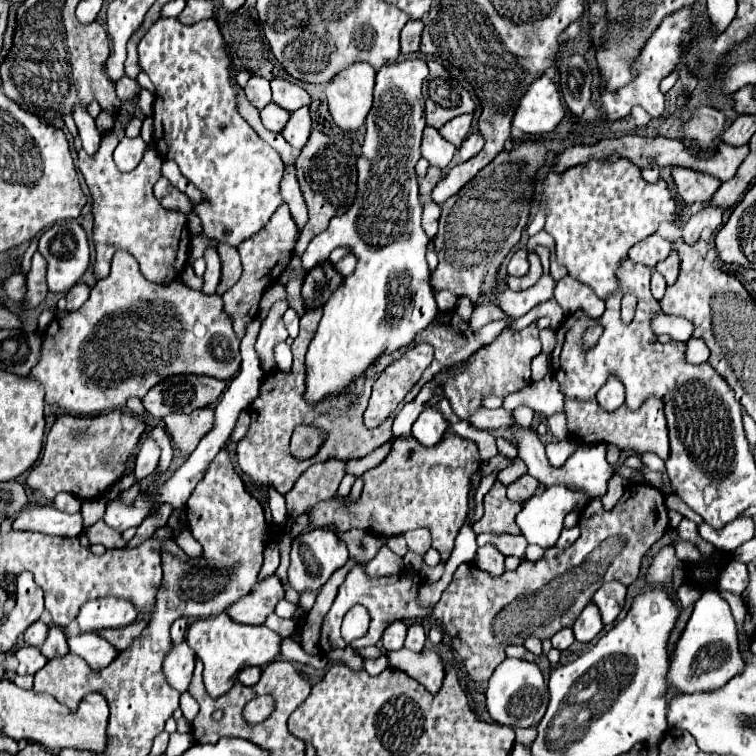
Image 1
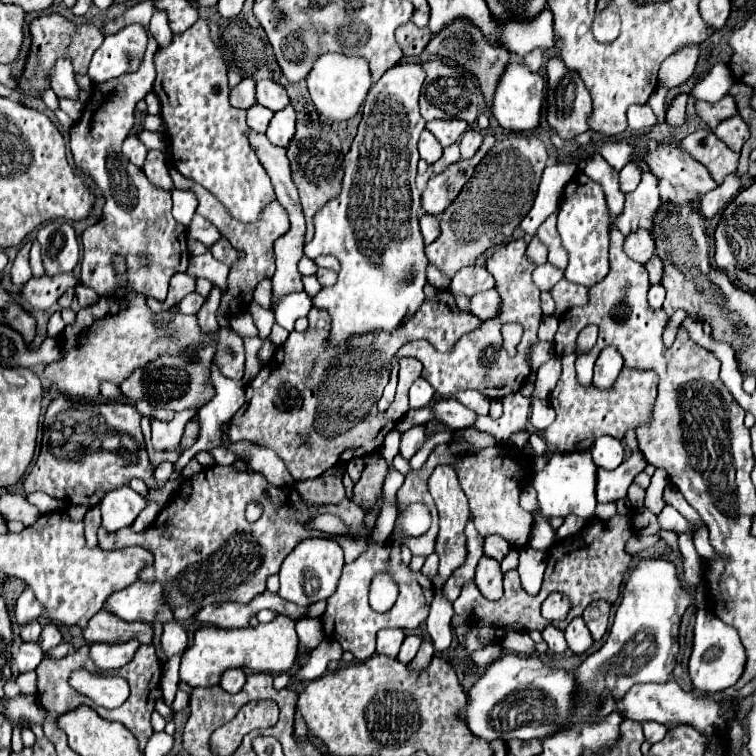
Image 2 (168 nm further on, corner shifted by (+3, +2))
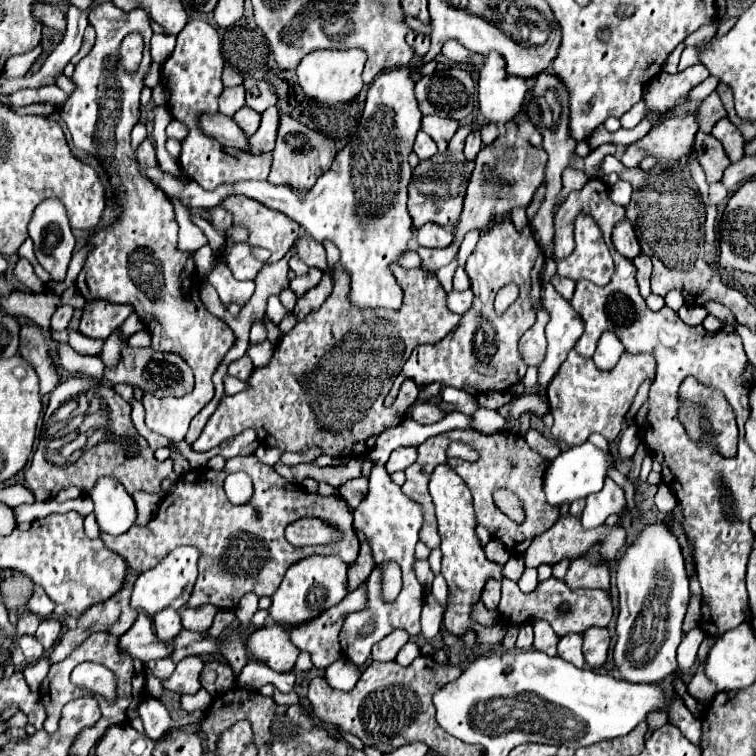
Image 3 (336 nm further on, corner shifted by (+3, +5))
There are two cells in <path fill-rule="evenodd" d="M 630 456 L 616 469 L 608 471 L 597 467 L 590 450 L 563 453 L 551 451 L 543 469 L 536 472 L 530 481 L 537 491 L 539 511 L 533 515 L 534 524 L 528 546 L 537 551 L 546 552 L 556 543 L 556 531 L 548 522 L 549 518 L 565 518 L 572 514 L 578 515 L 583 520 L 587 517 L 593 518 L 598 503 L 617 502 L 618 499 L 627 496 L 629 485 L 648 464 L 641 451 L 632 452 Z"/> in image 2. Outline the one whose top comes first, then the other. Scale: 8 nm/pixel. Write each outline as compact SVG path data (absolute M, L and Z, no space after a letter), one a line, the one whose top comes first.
M590 450L563 453L551 451L543 469L536 472L530 481L532 487L537 491L539 511L533 515L534 524L528 546L537 551L546 552L556 543L556 531L548 522L549 518L565 518L572 514L578 515L583 520L587 517L593 518L598 504L596 500L597 478L598 467L593 462Z
M641 451L632 452L630 456L613 471L598 468L596 484L598 503L617 502L618 499L627 496L629 485L648 464Z

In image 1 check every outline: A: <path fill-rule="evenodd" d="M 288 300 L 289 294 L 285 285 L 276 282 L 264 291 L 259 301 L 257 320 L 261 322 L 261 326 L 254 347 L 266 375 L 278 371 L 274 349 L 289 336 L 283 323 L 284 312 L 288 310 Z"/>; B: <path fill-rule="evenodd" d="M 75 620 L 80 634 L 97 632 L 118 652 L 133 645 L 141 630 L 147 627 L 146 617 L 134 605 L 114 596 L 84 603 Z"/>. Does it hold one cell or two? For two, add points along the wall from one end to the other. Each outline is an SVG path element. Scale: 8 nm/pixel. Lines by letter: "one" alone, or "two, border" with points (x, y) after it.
A: two, border (287, 301), (277, 301), (269, 309), (265, 319), (261, 322)
B: two, border (141, 616), (119, 628), (102, 629), (98, 633)

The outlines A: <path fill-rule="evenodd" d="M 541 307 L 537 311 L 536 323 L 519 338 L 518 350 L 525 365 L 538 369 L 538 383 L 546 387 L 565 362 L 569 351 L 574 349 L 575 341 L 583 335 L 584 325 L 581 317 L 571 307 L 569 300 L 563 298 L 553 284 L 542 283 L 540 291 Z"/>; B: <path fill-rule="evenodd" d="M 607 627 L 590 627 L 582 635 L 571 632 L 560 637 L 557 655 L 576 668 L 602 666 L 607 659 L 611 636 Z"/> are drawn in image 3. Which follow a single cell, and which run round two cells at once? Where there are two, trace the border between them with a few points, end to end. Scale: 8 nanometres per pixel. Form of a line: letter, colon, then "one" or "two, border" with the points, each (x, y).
A: two, border (542, 306), (549, 318), (543, 332), (547, 347), (539, 368)
B: two, border (582, 634), (581, 648), (587, 665)

